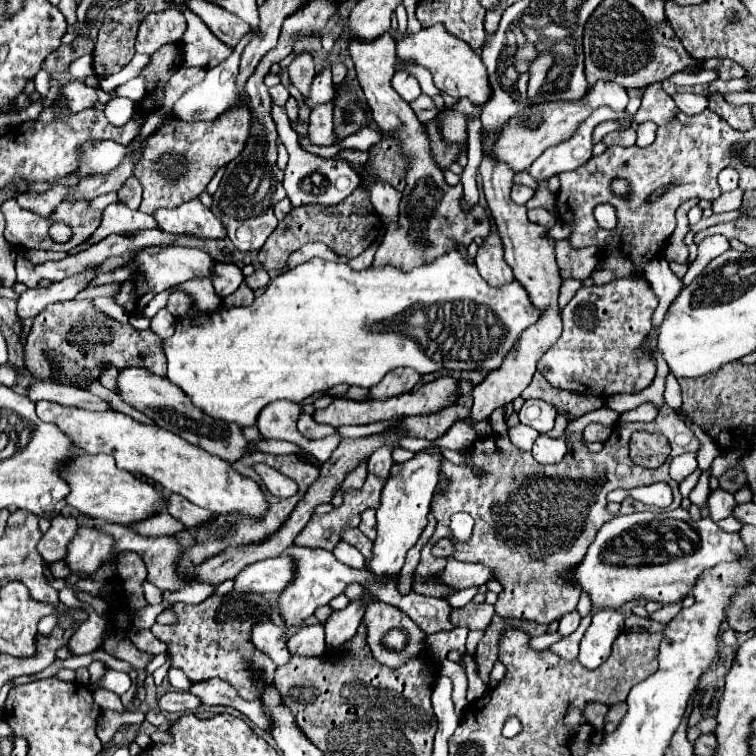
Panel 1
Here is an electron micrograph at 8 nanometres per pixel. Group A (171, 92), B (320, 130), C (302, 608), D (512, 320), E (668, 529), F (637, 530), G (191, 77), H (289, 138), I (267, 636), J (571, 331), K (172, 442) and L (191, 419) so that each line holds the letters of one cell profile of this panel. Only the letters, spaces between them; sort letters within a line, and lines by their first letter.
A G
B
C
D
E F
H
I
J
K
L

